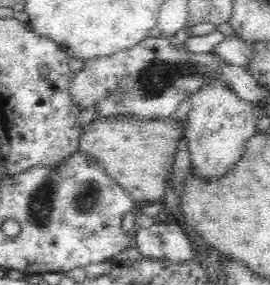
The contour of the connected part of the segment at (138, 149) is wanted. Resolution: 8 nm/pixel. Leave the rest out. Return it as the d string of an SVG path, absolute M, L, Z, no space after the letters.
M131 117L93 120L81 128L76 152L96 164L132 201L159 203L164 195L164 177L172 168L175 152L173 145L177 135L177 125L171 119L164 123L138 121Z

